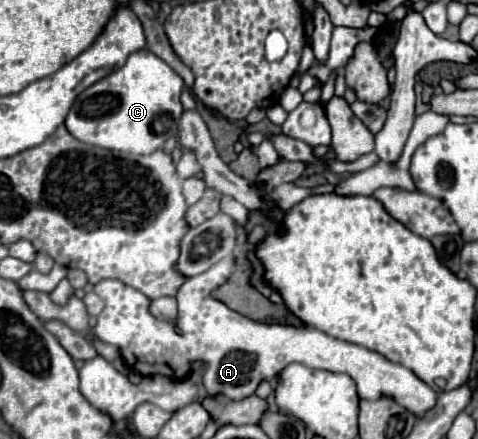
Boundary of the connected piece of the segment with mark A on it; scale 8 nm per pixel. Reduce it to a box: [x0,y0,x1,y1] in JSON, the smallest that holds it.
[86,257,436,417]

